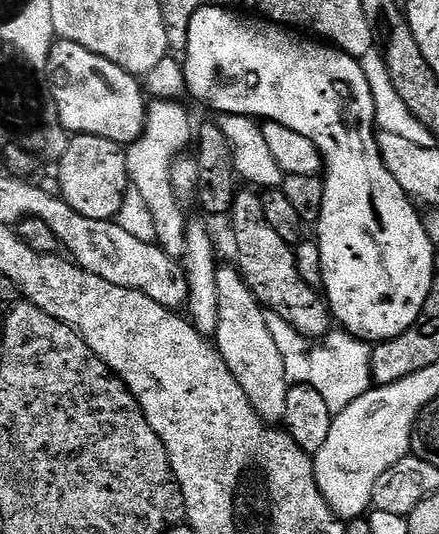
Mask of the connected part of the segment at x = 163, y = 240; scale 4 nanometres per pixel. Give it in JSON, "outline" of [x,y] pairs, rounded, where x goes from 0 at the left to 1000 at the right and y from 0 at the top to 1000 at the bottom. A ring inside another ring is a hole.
{"outline":[[[385,184],[337,189],[330,240],[314,262],[287,275],[289,331],[303,352],[292,354],[267,410],[271,423],[285,427],[285,434],[312,442],[312,449],[353,453],[358,448],[378,476],[405,485],[426,474],[431,408],[417,403],[424,399],[403,367],[394,367],[390,309],[405,288],[428,279],[426,264],[440,258],[435,213],[417,195],[415,189]],[[335,378],[344,378],[344,386]]]}

